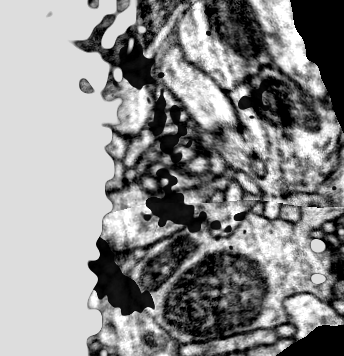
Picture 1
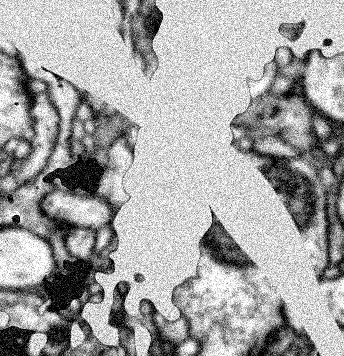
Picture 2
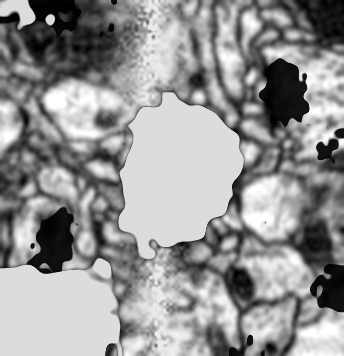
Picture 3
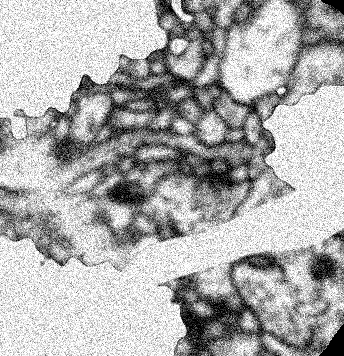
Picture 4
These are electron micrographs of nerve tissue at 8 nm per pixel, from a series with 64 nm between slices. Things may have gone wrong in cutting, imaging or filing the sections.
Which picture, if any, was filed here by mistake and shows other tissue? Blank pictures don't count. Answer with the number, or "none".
none

